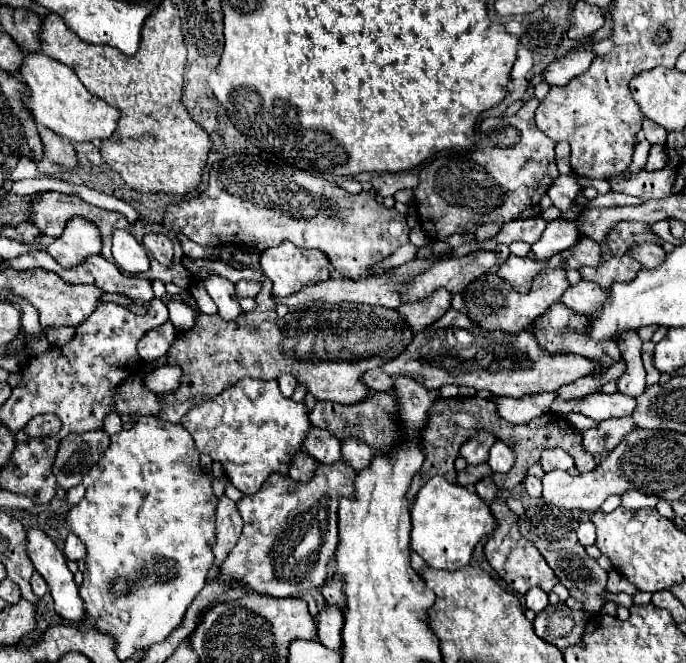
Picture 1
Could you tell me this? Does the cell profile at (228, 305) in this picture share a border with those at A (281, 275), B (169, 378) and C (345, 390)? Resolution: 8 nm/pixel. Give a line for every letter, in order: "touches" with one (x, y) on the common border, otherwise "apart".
A: apart
B: apart
C: touches (219, 275)

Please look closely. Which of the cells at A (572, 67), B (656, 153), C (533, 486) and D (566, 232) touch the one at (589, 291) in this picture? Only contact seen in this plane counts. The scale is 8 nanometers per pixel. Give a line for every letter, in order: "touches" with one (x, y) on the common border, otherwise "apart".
A: apart
B: apart
C: apart
D: apart

